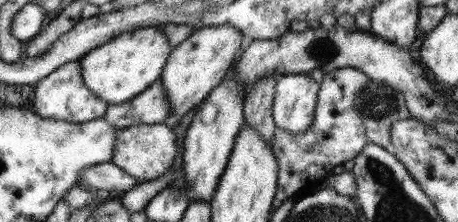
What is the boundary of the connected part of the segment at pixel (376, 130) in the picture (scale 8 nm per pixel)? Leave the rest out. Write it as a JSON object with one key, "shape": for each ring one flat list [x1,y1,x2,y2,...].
{"shape":[[370,81,355,100,353,109,361,118,367,141,392,154,389,136,392,122,412,120,404,96,384,83]]}

